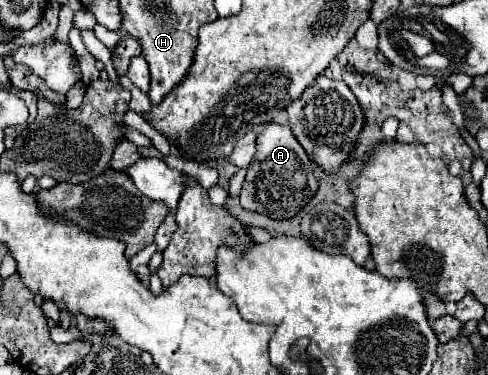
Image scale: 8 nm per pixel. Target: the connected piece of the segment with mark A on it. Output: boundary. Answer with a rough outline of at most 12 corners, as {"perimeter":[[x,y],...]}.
{"perimeter":[[265,124],[241,206],[289,220],[319,180],[291,128]]}

